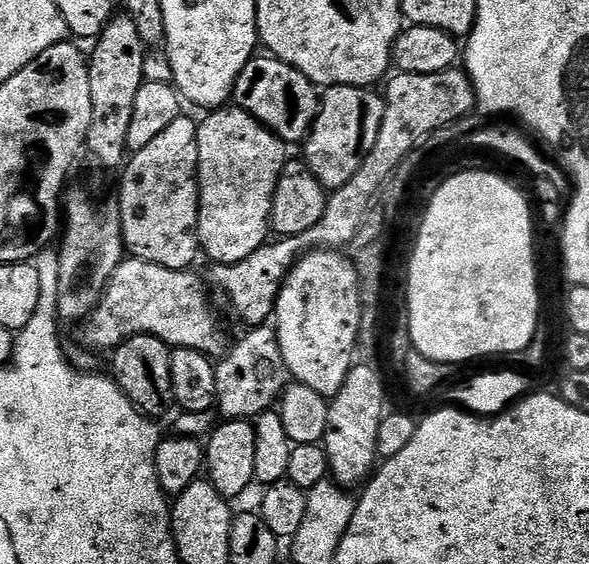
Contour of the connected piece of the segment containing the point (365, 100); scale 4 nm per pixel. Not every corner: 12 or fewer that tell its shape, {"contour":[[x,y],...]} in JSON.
{"contour":[[336,84],[301,145],[321,182],[345,186],[385,114],[375,90]]}

